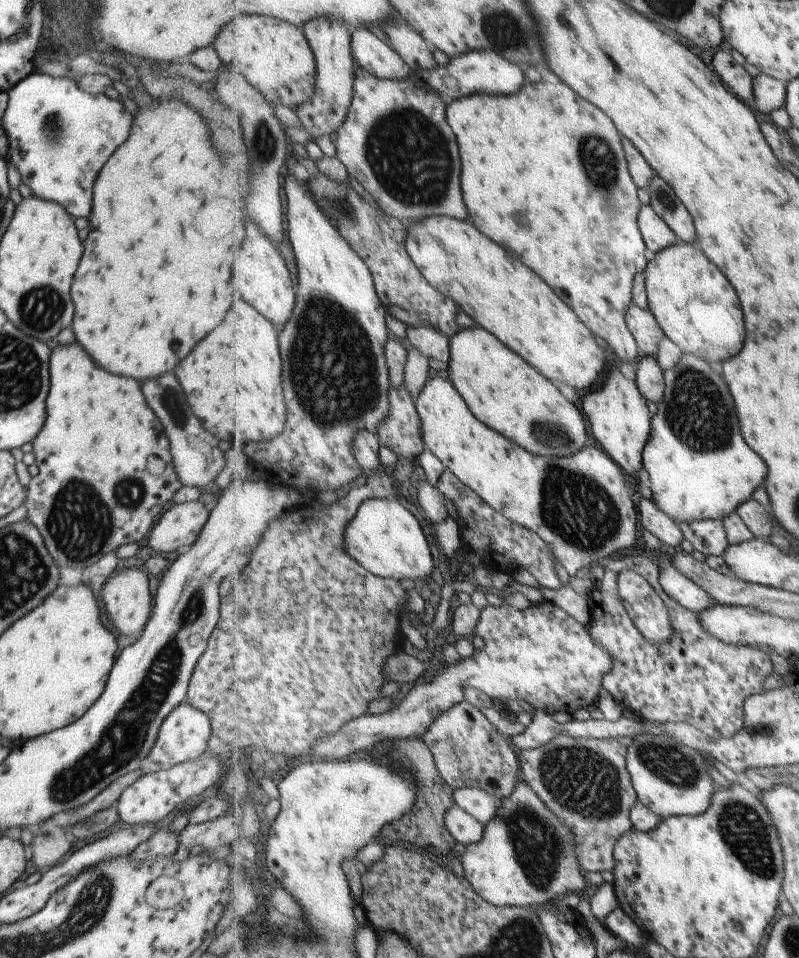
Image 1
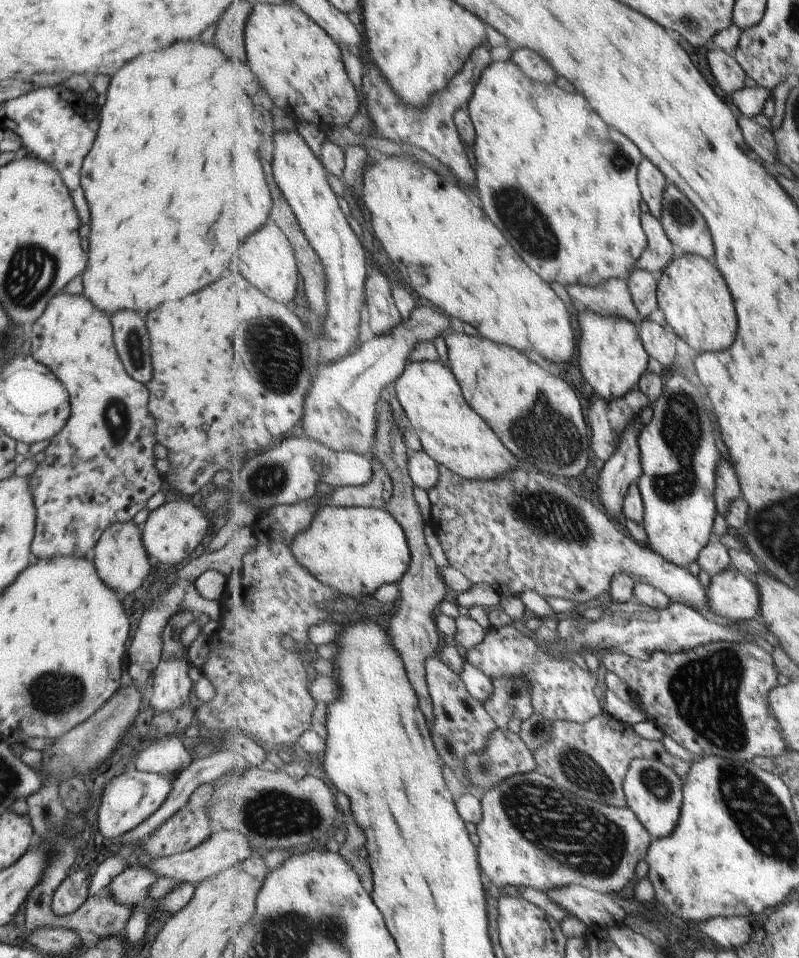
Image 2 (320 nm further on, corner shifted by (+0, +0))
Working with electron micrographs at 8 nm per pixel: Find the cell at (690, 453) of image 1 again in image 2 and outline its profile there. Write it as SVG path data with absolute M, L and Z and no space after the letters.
M675 368L656 400L651 422L638 436L643 474L637 483L644 500L646 543L680 567L697 562L703 548L713 540L718 511L714 492L720 463L715 430L717 418L707 390L695 388L687 373Z

